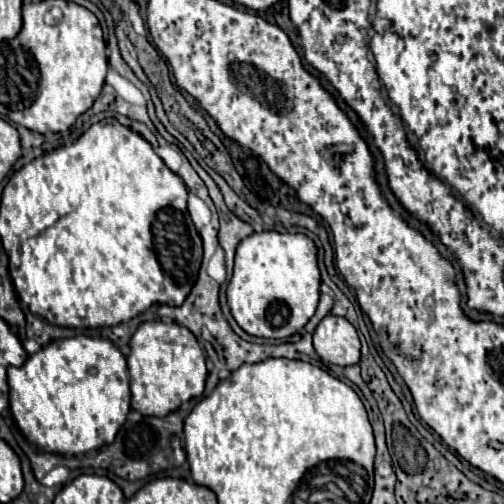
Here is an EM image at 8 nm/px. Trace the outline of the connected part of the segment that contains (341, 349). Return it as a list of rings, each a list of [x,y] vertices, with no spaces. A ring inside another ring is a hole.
[[[327,315],[313,333],[313,345],[327,363],[343,367],[359,363],[359,335],[345,317]]]

